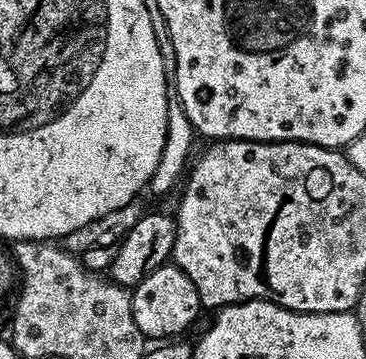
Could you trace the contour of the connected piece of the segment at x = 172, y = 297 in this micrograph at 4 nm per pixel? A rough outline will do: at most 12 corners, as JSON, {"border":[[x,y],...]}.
{"border":[[174,265],[131,291],[133,321],[151,341],[195,323],[199,290]]}

